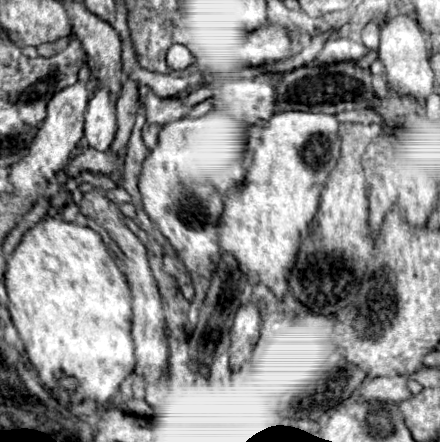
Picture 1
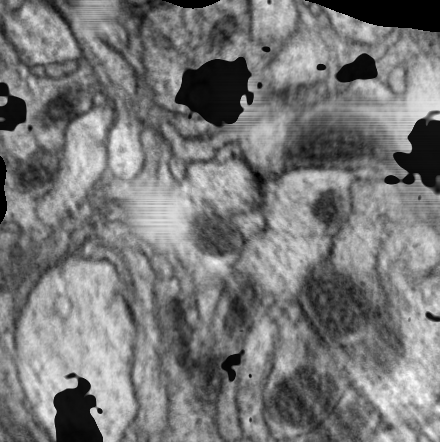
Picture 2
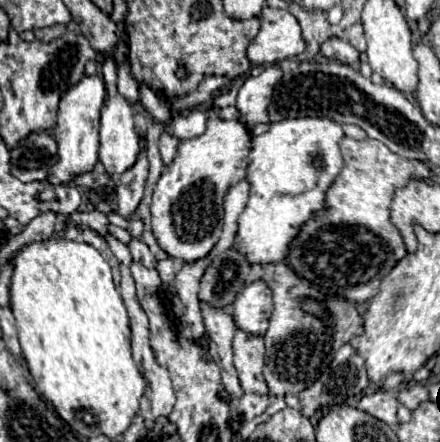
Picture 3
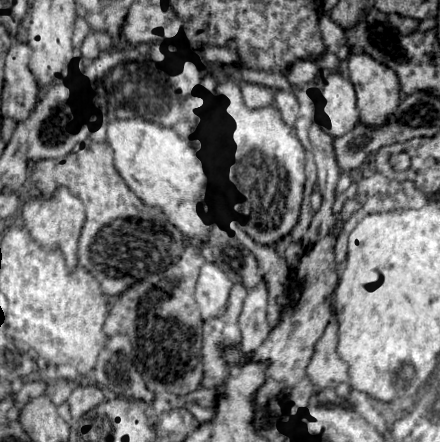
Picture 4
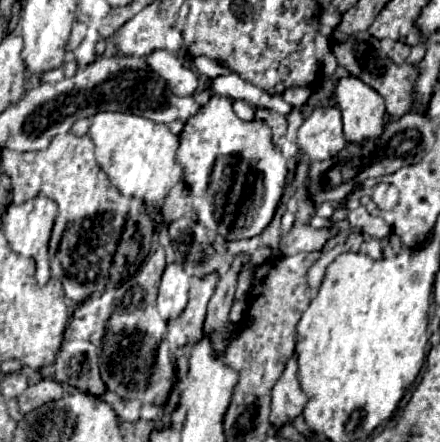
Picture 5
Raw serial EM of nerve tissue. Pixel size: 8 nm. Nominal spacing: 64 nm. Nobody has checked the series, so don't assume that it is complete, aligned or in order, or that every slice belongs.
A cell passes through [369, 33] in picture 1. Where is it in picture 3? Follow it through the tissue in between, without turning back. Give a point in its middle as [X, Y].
[356, 37]

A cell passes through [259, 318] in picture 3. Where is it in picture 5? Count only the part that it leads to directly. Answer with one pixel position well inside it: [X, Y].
[173, 284]

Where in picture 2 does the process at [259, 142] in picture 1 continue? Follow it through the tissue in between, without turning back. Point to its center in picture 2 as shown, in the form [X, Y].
[307, 205]

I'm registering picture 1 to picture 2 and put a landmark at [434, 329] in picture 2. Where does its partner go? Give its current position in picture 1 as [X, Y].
[429, 290]

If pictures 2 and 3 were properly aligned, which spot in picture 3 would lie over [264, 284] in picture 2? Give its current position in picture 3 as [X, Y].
[245, 263]

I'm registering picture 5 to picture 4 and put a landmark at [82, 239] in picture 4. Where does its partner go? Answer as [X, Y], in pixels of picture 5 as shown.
[55, 241]

